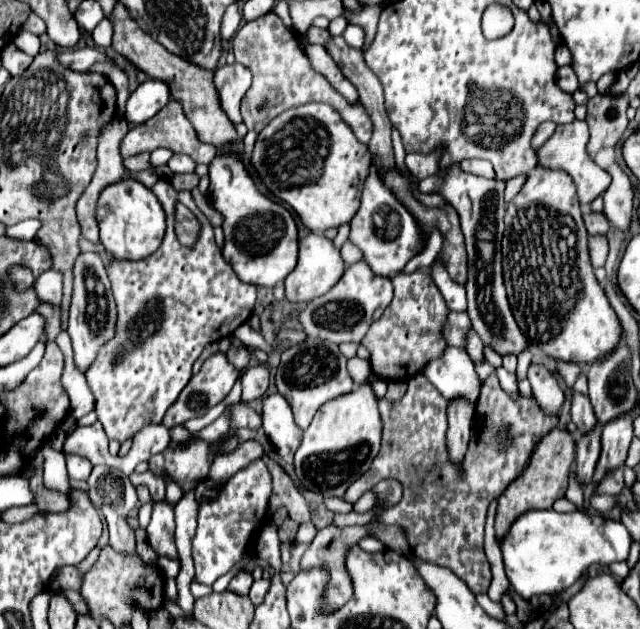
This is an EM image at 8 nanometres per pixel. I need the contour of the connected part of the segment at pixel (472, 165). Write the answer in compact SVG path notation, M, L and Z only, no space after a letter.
M463 160L461 162L461 168L465 172L473 172L473 174L481 174L481 176L487 176L487 178L493 178L495 176L495 170L491 166L491 162L487 160Z

